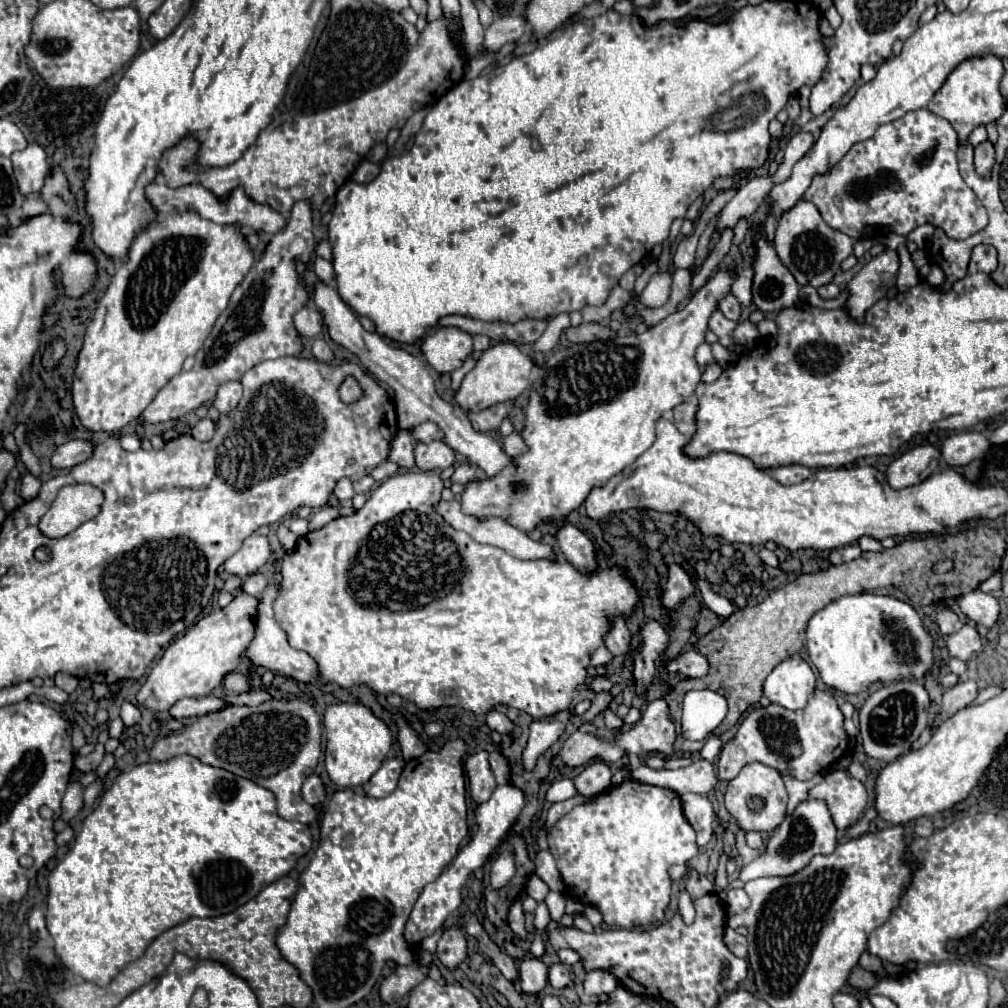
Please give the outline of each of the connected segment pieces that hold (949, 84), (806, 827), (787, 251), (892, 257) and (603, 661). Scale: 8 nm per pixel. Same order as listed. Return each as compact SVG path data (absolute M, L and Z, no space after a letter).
M995 55L965 59L951 71L951 75L945 79L943 87L929 101L927 109L933 111L935 115L947 119L959 135L959 143L967 143L969 133L977 125L993 123L1003 115L1005 103L1003 103L1003 97L999 93L999 81L1001 81L1003 73L1005 73L1003 63Z
M805 799L773 831L773 835L771 835L771 839L765 847L765 853L759 859L751 861L749 865L743 865L743 869L739 873L739 879L745 883L745 881L751 881L751 879L759 879L759 877L793 875L799 869L803 869L811 861L813 855L833 853L835 843L837 843L837 829L835 829L831 813L827 809L827 803L815 801L815 799Z
M797 201L795 207L785 211L777 221L775 229L775 251L783 265L791 271L799 285L811 283L813 287L821 287L833 279L843 259L853 253L853 239L841 231L833 231L821 219L817 207L809 201Z
M885 249L875 259L865 263L865 267L849 281L849 301L845 307L851 317L863 319L863 313L875 305L881 297L885 297L887 289L895 285L899 271L899 253L893 249Z
M599 647L599 649L595 649L593 655L591 655L591 665L593 665L593 667L597 667L597 665L607 665L611 659L613 659L613 655L611 655L605 647Z

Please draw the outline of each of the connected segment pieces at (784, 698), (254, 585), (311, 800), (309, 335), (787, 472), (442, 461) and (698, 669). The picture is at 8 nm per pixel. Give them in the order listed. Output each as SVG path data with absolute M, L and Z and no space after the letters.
M791 655L765 679L763 695L785 709L803 709L815 689L815 675L805 659Z
M253 573L243 581L241 591L247 595L253 595L253 597L259 597L263 593L265 585L267 585L267 577L263 573Z
M309 775L303 783L303 799L309 803L309 805L317 805L317 803L323 803L325 799L325 787L323 787L323 781L319 775Z
M303 307L295 313L293 317L295 329L299 331L301 337L305 339L313 339L323 331L323 321L321 321L321 313L313 307Z
M785 465L785 467L775 467L769 469L769 475L779 481L781 485L793 485L793 483L801 483L811 475L811 469L803 467L803 465Z
M431 441L429 445L417 443L415 445L415 463L421 471L437 471L453 467L455 451L445 445L443 441Z
M687 651L666 663L669 673L683 673L685 677L703 677L709 671L707 659L699 651Z

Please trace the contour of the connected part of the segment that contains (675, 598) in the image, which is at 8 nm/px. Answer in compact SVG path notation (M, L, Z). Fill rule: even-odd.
M669 565L669 579L667 579L667 589L665 589L665 593L663 593L663 597L661 597L661 601L663 601L663 605L665 607L669 607L669 609L673 609L679 601L683 601L683 599L687 599L687 597L691 597L691 595L695 595L695 587L693 587L693 583L691 583L691 577L688 573L685 573L679 565Z

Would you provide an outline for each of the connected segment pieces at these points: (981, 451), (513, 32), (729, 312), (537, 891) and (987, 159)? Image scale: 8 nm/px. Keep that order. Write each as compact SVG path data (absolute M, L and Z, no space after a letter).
M955 433L940 446L941 459L949 467L963 467L987 455L991 443L981 433Z
M495 17L495 21L485 29L483 47L487 53L499 51L505 43L517 41L527 27L523 17Z
M731 293L719 301L719 311L723 311L723 315L731 321L739 321L741 317L741 305Z
M533 873L531 881L527 881L527 895L533 897L535 901L543 901L547 897L547 893L549 893L549 887Z
M983 141L981 145L975 147L975 171L979 173L979 177L983 177L983 179L991 177L993 163L995 163L993 145L989 141Z

